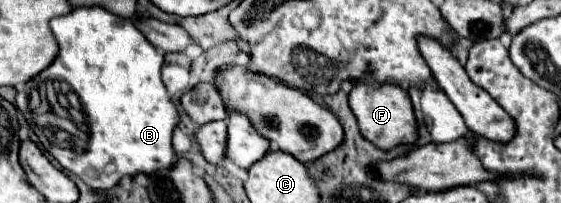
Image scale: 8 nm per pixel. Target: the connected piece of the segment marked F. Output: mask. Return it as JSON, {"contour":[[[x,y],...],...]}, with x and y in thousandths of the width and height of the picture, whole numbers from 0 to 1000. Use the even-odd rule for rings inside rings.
{"contour":[[[660,365],[652,384],[631,394],[631,433],[620,463],[620,502],[638,591],[645,670],[652,670],[652,690],[667,700],[681,739],[702,729],[709,709],[738,700],[745,680],[745,650],[742,650],[742,581],[738,581],[727,443],[695,404],[667,424],[660,394],[663,394]]]}

